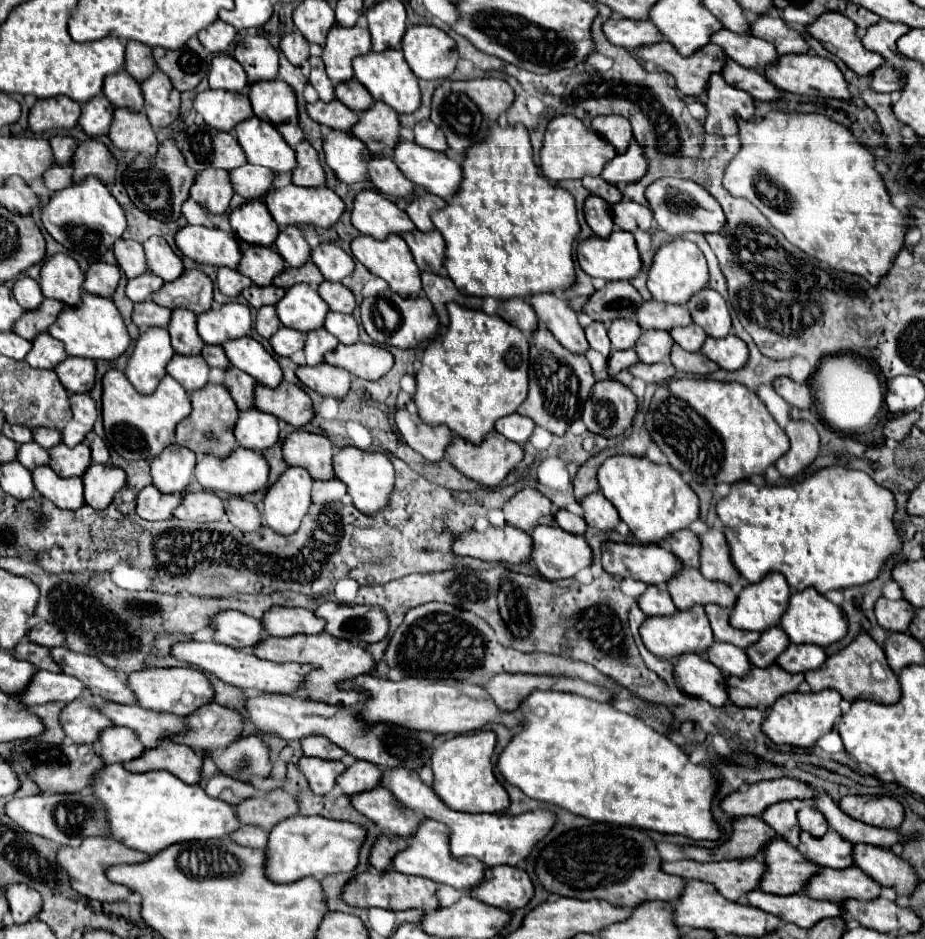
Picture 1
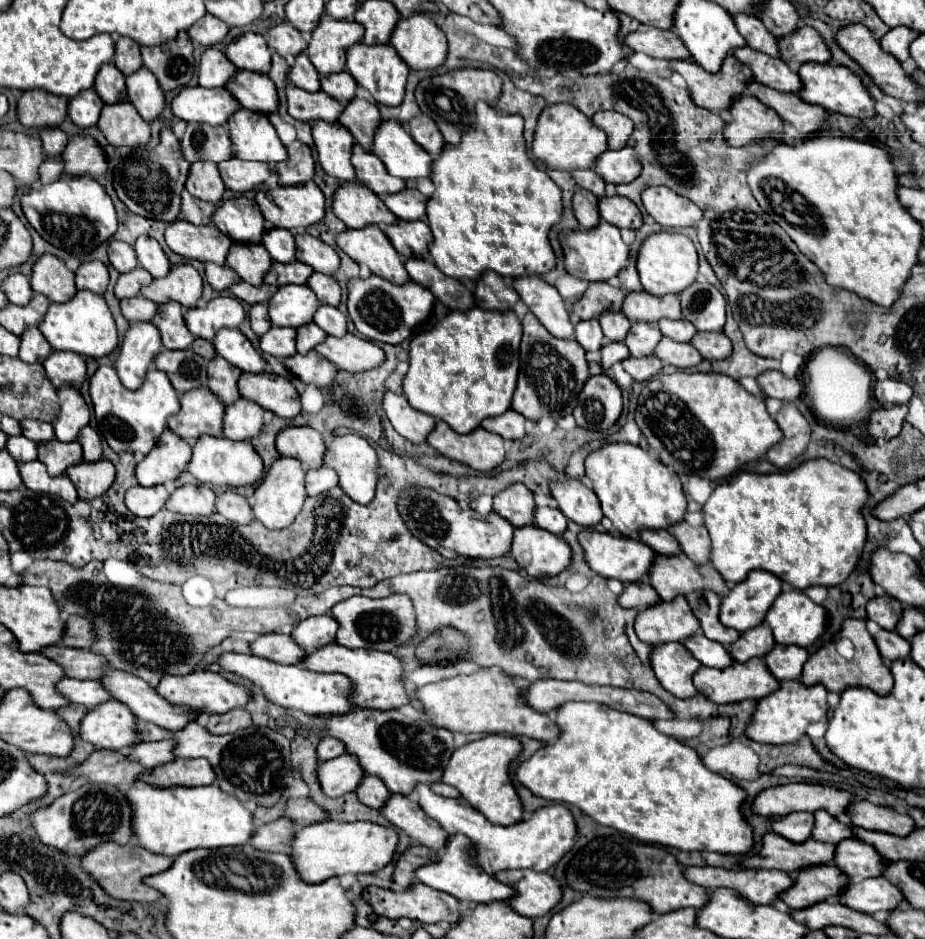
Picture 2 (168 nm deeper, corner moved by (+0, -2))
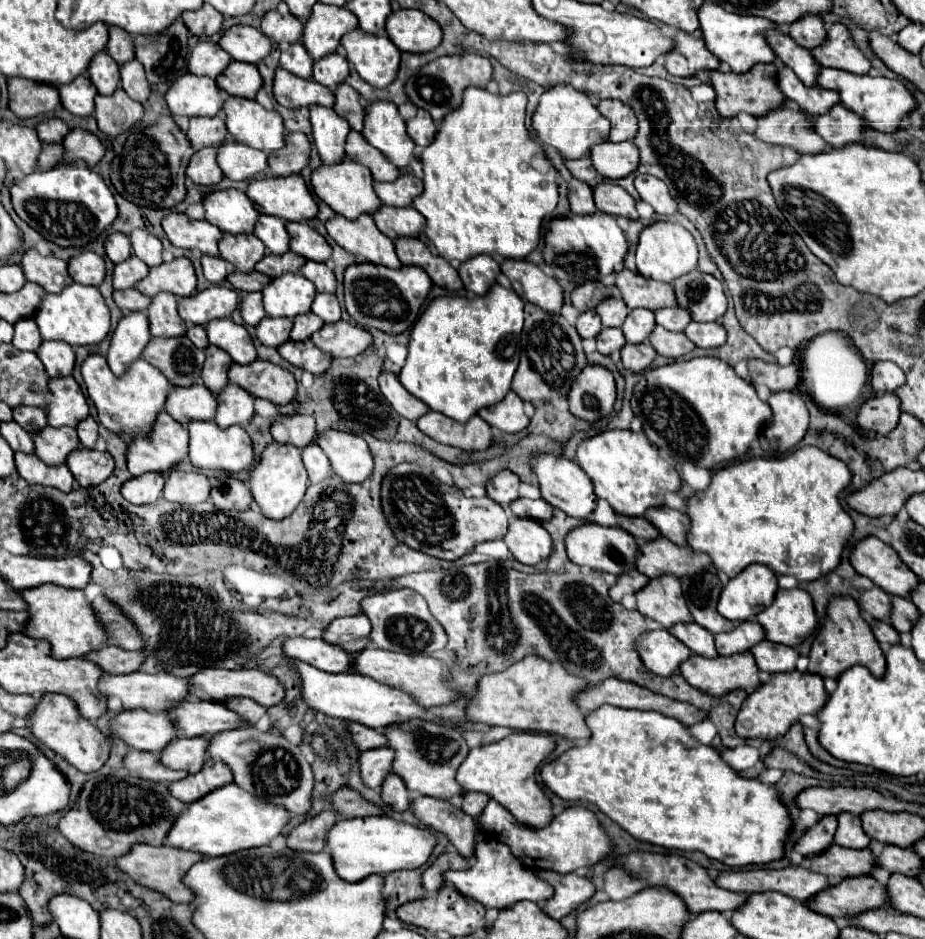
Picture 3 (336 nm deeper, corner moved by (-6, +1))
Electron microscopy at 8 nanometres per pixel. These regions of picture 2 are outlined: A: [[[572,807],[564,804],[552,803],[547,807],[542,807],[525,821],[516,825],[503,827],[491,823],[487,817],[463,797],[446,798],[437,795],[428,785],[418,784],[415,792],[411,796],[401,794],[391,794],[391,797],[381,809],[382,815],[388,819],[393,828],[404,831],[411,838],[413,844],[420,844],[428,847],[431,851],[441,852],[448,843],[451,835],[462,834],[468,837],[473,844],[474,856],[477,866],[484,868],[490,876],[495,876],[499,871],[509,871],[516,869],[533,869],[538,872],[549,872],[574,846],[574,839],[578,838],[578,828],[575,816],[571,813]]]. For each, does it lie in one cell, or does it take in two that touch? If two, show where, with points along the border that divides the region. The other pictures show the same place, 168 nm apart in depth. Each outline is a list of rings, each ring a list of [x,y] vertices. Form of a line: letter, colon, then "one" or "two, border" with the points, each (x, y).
A: two, border (409, 797), (414, 799), (449, 835)

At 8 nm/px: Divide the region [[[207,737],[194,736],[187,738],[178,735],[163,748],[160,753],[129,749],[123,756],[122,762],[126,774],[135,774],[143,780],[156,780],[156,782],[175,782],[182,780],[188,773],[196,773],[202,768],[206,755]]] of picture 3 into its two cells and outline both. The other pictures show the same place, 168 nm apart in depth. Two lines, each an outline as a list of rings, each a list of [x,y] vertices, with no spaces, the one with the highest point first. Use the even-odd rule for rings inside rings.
[[[178,735],[159,753],[162,766],[169,770],[196,773],[202,768],[206,755],[207,737],[194,736],[187,738]]]
[[[129,749],[122,760],[126,774],[135,774],[143,780],[156,782],[175,782],[182,780],[188,772],[169,770],[162,766],[159,753]]]

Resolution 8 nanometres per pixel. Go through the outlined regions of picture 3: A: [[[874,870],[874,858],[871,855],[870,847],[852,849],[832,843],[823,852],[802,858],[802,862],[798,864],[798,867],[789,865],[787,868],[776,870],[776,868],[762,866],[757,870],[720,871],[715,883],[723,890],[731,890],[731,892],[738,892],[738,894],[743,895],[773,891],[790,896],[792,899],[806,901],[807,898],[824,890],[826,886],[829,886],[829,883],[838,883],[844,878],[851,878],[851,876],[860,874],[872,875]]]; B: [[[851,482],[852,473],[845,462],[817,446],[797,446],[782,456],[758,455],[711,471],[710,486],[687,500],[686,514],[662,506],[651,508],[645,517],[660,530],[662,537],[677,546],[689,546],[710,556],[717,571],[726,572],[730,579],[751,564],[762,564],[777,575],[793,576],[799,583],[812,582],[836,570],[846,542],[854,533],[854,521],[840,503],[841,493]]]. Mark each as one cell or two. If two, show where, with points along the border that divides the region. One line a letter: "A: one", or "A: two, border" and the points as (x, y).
A: two, border (798, 867), (804, 867), (807, 870), (823, 874), (829, 882)
B: two, border (687, 512), (690, 520), (690, 527), (687, 533), (687, 543), (689, 545)

